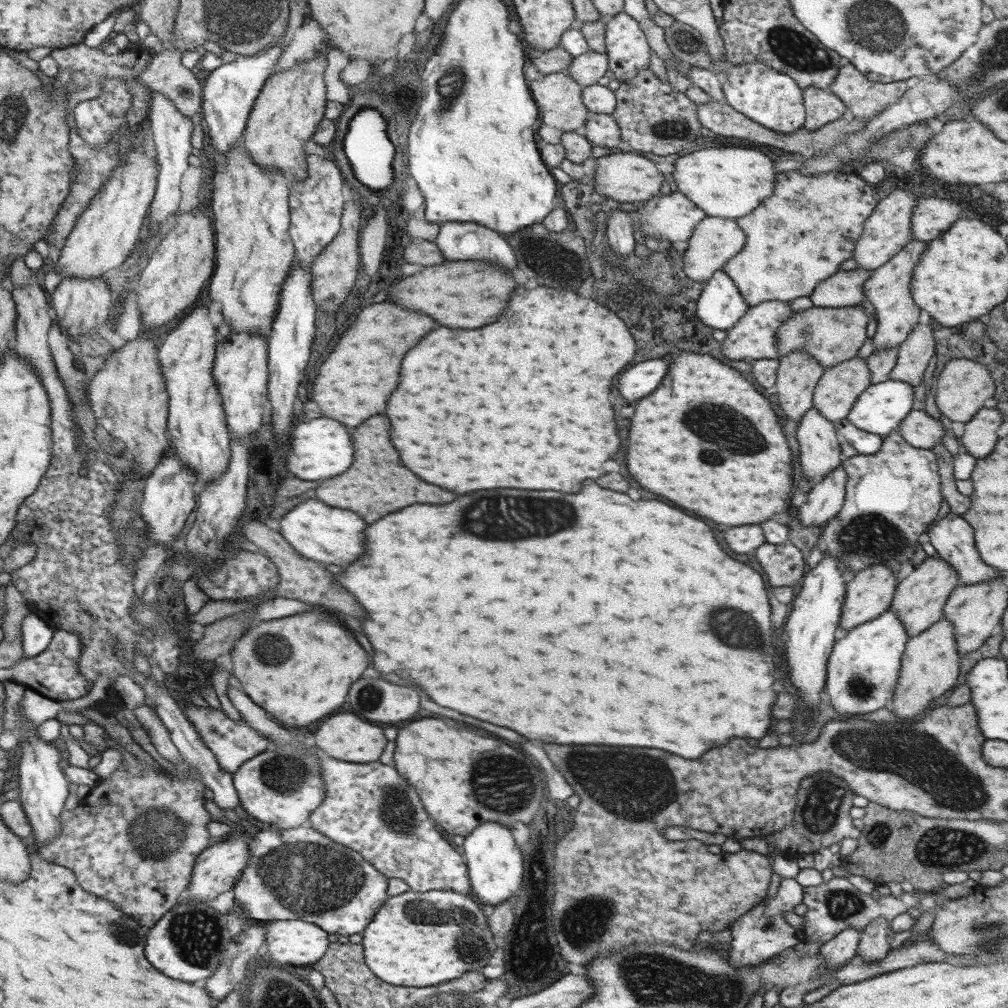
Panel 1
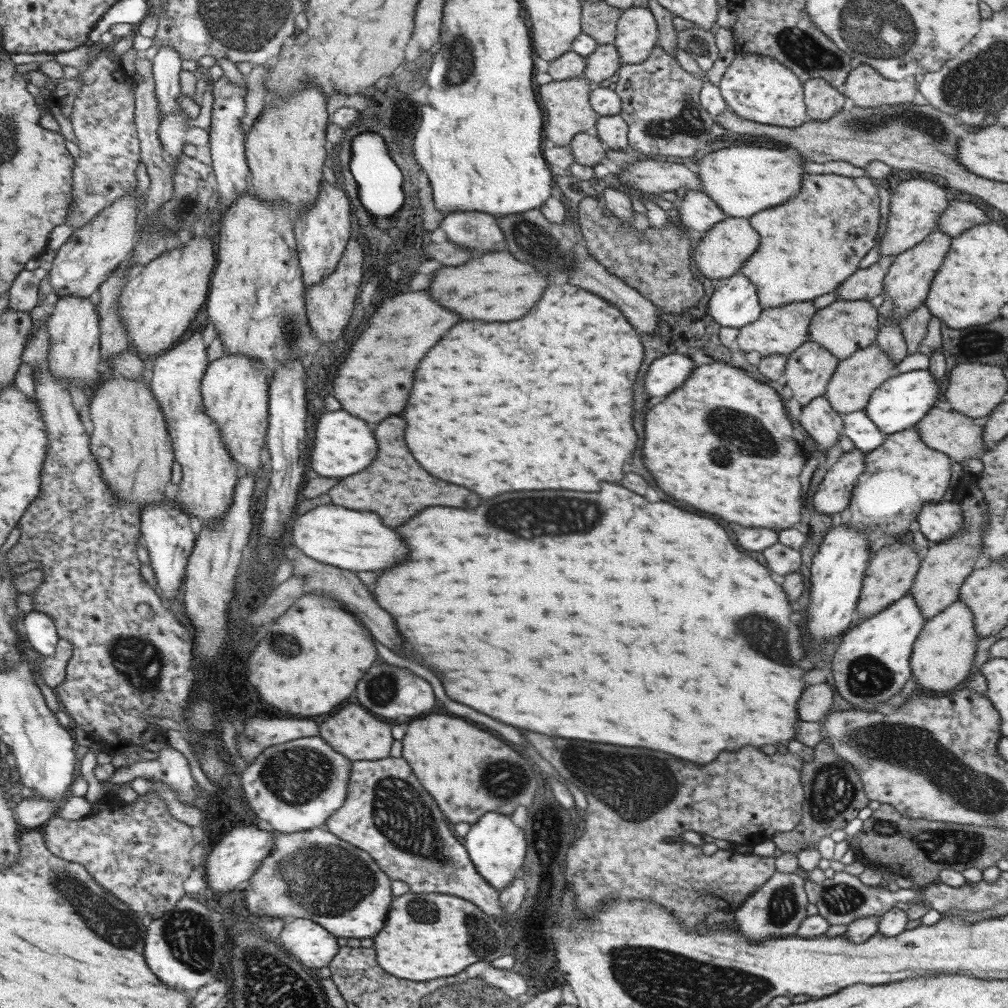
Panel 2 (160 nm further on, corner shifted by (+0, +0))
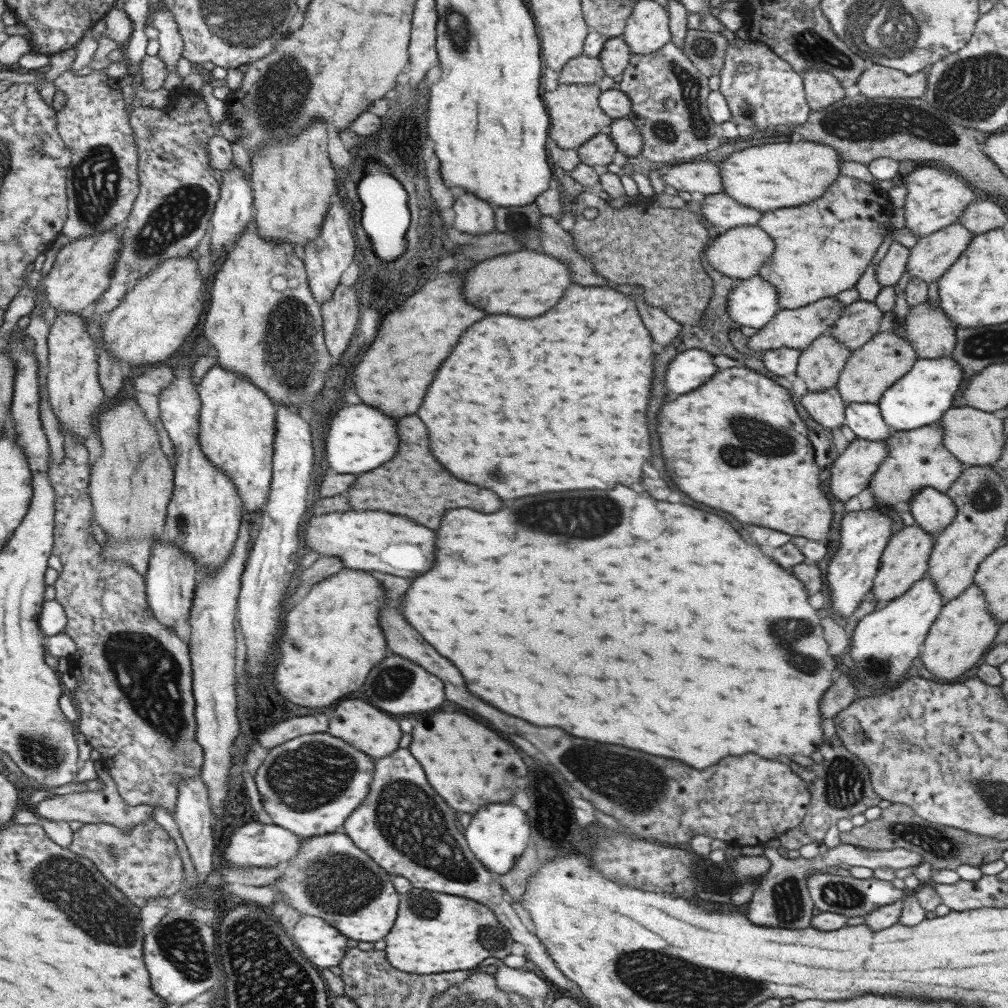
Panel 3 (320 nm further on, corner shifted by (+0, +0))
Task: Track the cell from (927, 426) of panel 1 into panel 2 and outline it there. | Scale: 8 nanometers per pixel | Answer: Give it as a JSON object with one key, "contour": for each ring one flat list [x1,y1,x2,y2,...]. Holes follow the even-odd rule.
{"contour":[[933,406,925,416,921,417,915,428,923,444,946,454,951,462,959,463,968,458,980,458,987,449,982,439,983,422,985,418,979,417,974,420,951,408]]}

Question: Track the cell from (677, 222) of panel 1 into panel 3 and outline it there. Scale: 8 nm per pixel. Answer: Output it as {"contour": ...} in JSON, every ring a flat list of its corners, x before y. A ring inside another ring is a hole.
{"contour":[[723,193,705,195,701,201,701,218,713,226,725,229,737,226,753,226,759,222,762,212,739,204]]}

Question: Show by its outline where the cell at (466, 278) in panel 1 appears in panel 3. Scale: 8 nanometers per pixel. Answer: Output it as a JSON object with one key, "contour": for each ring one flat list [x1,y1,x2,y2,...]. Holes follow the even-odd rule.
{"contour":[[524,248,517,252,507,252,491,260,479,262,471,272,467,272,463,282,465,300,479,310,489,310,489,314,511,314,519,318,533,318,545,314,563,290,569,286,570,272,567,264,551,258,548,254]]}

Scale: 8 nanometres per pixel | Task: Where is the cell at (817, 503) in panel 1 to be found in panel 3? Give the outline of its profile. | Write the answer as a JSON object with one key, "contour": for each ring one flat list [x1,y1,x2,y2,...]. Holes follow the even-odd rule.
{"contour":[[855,437,841,455,833,455,829,494,845,502,868,486,873,473,888,453,886,439,865,440]]}

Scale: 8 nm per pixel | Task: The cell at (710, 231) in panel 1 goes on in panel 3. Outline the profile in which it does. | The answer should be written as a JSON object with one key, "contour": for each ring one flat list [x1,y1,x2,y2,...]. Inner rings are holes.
{"contour":[[755,224,727,229,724,233,717,235,715,239,709,240,703,253,707,263,720,274,728,276,732,280,743,280,758,274,759,267,771,257,773,248,773,242,769,240,766,232]]}

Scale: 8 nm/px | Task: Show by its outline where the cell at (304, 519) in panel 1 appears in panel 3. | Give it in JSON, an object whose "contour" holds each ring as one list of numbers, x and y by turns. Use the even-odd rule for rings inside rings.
{"contour":[[331,512,315,516,307,522,305,541,320,556,336,556,345,568,377,571,401,578,415,578,427,572,435,560,435,532,419,526,405,516,387,512]]}

